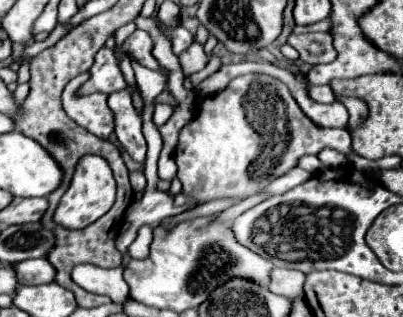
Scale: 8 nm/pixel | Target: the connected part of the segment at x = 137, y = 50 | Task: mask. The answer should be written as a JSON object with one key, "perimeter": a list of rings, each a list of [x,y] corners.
{"perimeter":[[[136,29],[136,31],[124,41],[122,51],[124,51],[126,55],[136,57],[138,63],[142,63],[142,65],[148,67],[148,69],[162,69],[160,63],[158,63],[158,61],[154,59],[154,55],[152,55],[152,39],[150,39],[150,35],[148,35],[146,31],[142,31],[142,29]]]}

